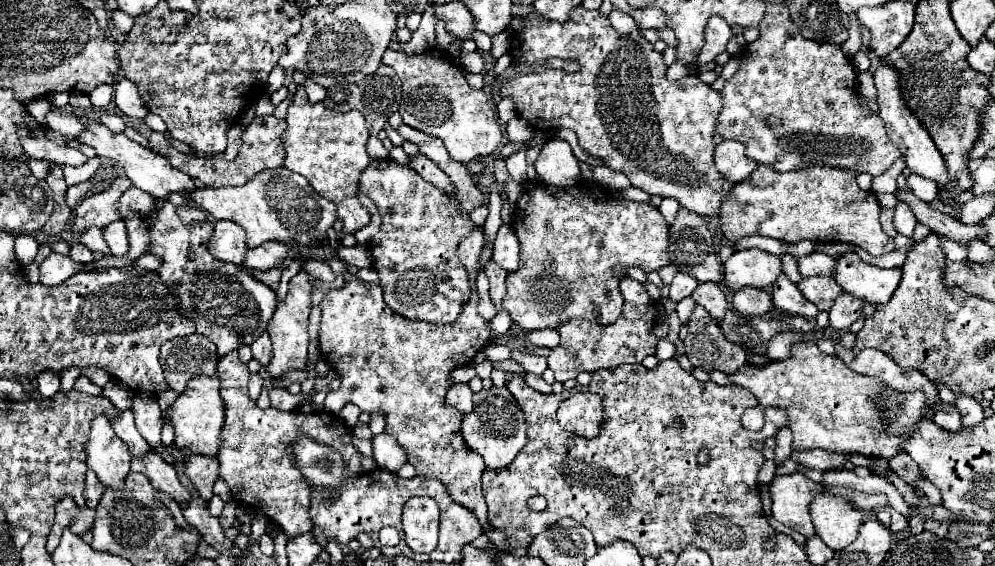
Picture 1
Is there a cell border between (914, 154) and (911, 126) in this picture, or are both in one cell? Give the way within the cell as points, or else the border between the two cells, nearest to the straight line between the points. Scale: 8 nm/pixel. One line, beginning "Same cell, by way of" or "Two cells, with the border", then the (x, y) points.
Same cell, by way of (915, 136)

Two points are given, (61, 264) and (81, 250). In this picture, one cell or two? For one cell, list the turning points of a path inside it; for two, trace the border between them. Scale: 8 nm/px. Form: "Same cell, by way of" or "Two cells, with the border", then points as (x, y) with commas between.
Two cells, with the border (68, 255), (73, 261), (76, 261), (78, 264), (89, 264)

